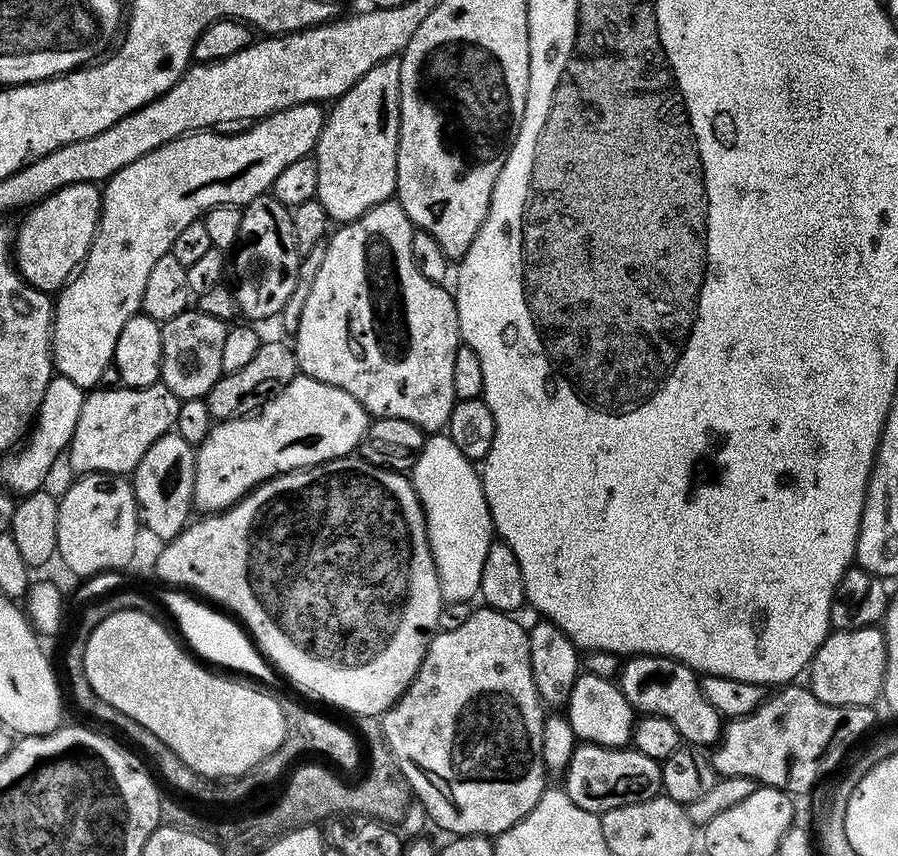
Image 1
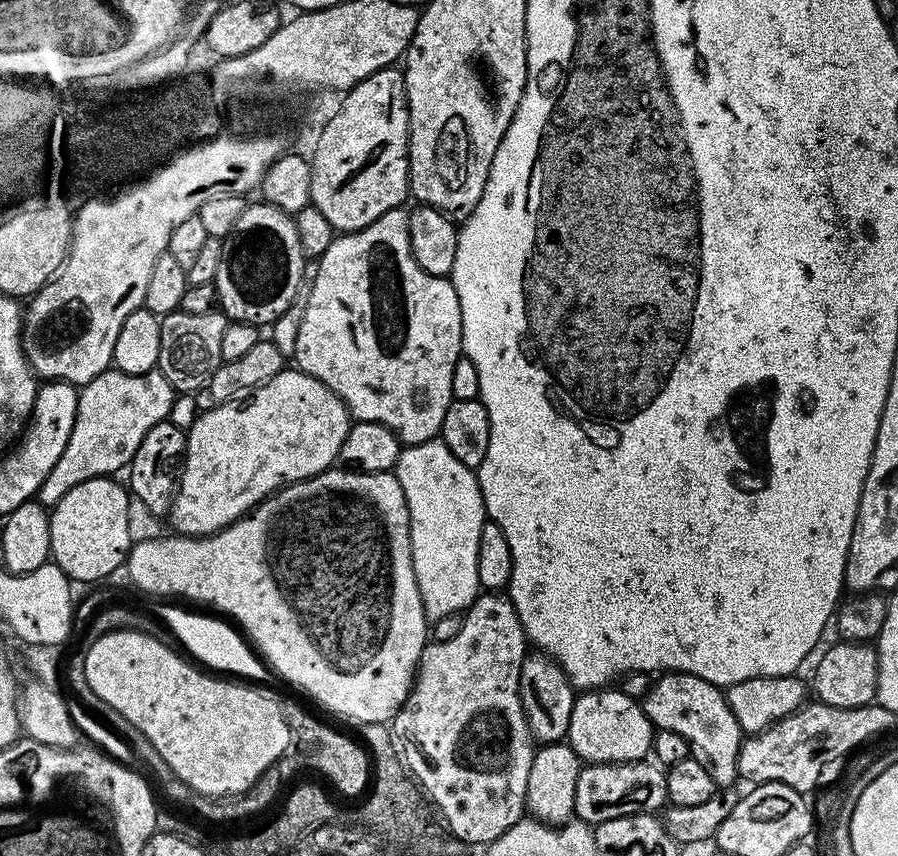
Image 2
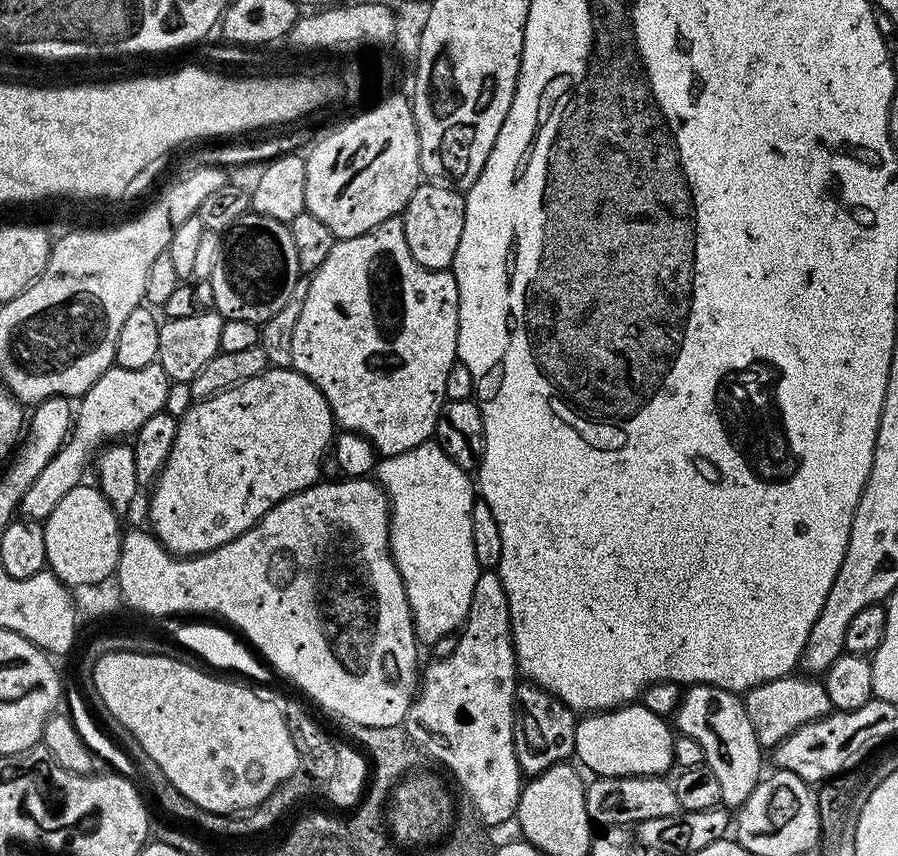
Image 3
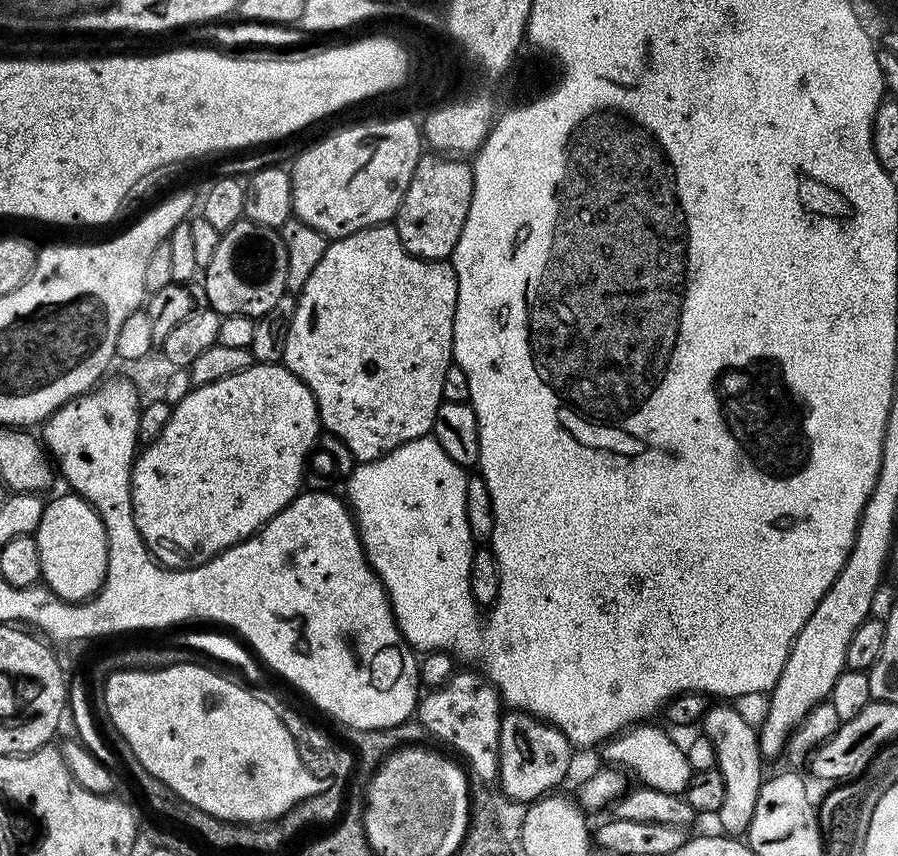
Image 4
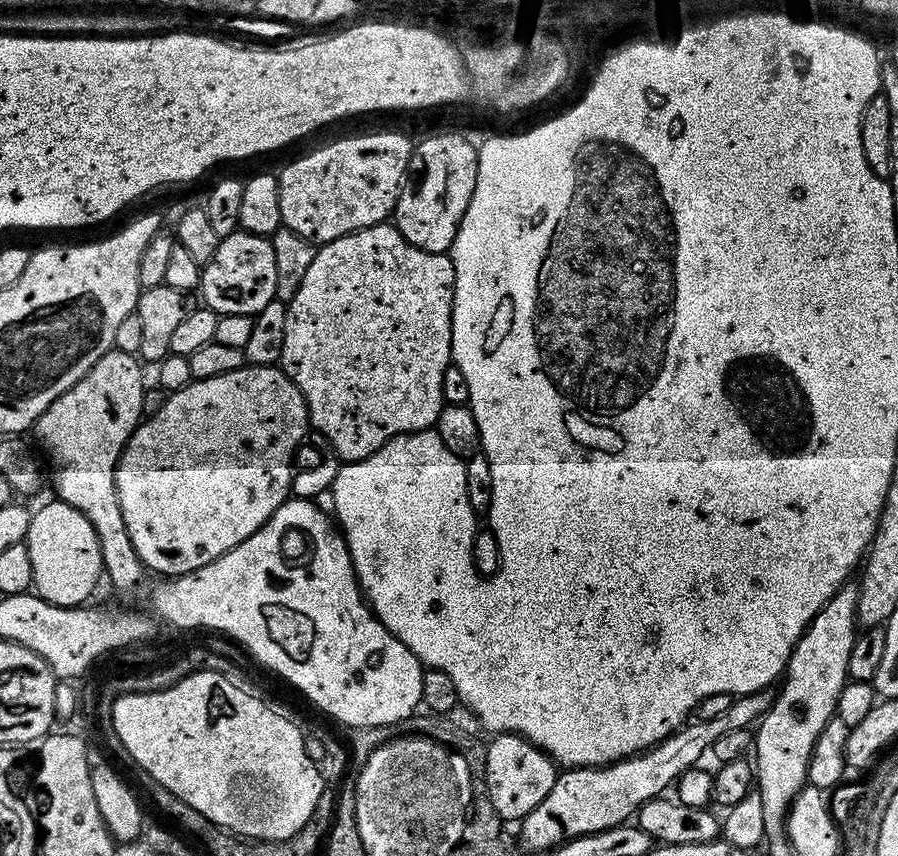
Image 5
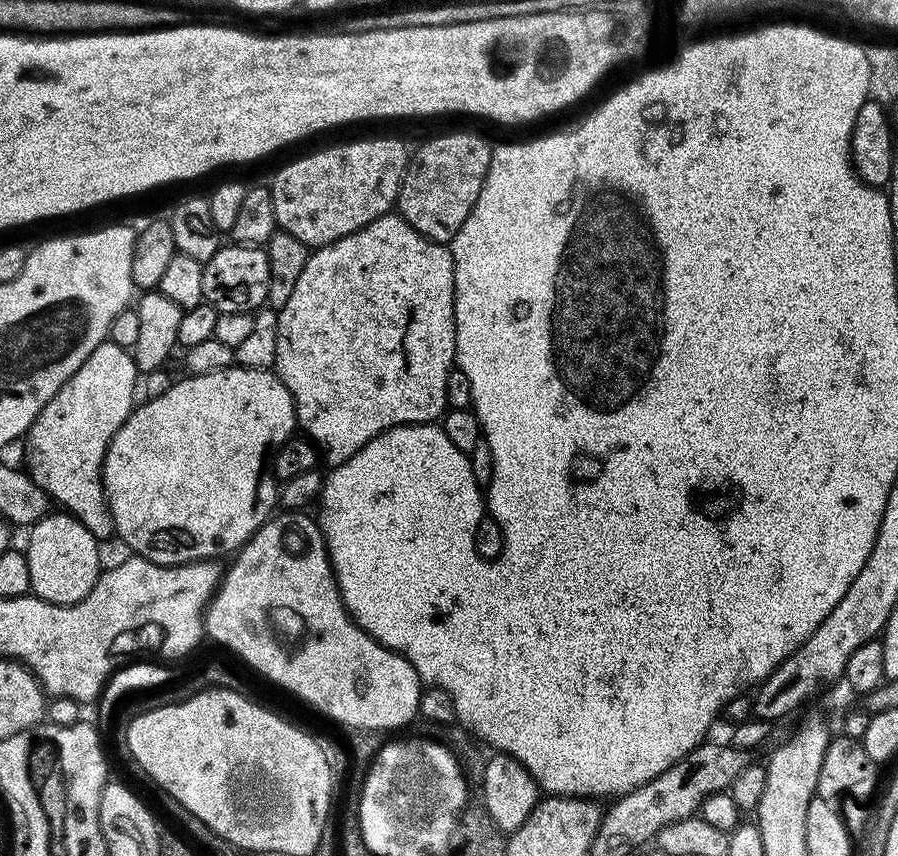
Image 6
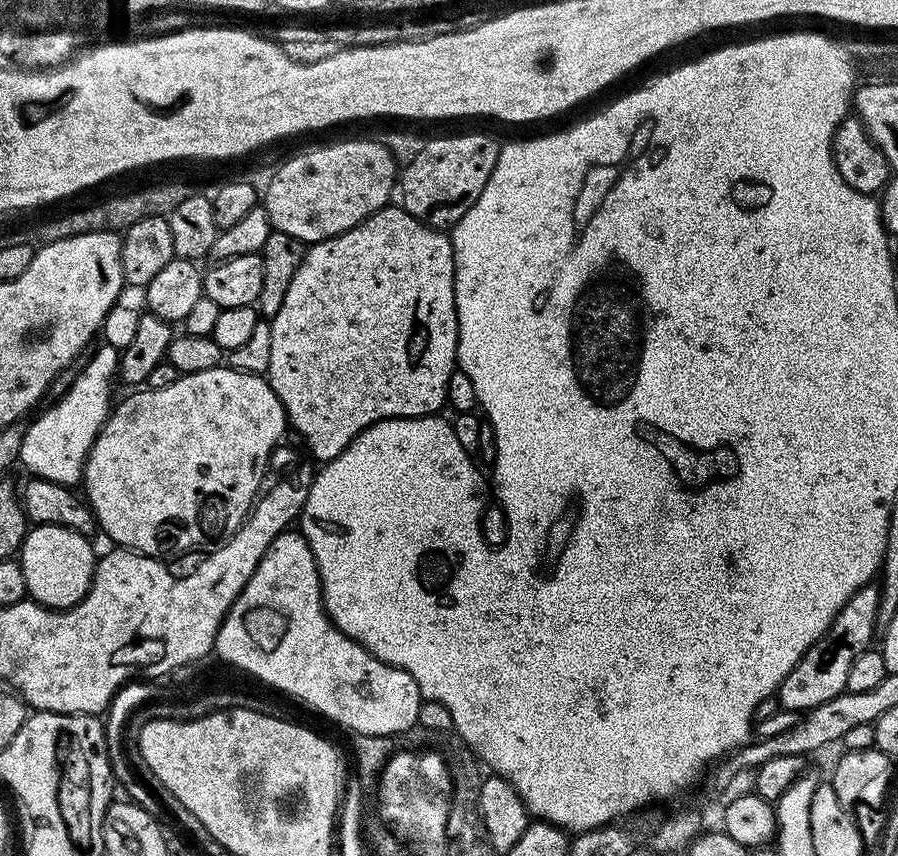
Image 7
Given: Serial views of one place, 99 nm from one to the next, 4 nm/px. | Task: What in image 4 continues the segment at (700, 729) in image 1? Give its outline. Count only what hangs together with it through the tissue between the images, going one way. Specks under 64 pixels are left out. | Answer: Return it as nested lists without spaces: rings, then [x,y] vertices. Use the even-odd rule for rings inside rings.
[[[716,702],[709,707],[702,719],[702,732],[712,741],[714,750],[716,751],[716,768],[722,774],[724,785],[726,786],[726,798],[722,798],[722,806],[718,813],[718,819],[725,833],[728,834],[744,834],[747,833],[752,819],[754,818],[755,807],[758,806],[758,794],[760,788],[765,782],[766,771],[760,763],[762,757],[760,755],[760,737],[754,724],[751,724],[742,713],[736,708],[731,708],[731,703]]]

